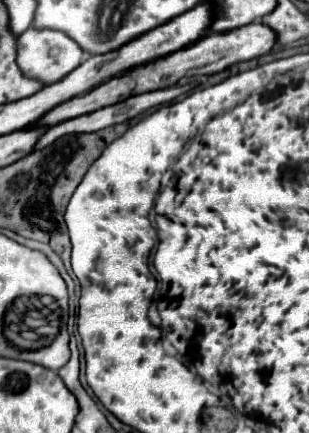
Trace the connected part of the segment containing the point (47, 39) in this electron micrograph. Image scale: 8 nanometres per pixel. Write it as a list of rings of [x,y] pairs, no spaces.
[[[28,28],[24,34],[18,36],[16,60],[18,60],[18,66],[20,66],[22,74],[24,74],[26,78],[32,78],[32,80],[42,82],[44,86],[62,80],[62,78],[64,78],[66,74],[70,74],[76,66],[80,66],[84,58],[86,58],[86,54],[82,52],[82,48],[76,46],[76,42],[74,42],[72,38],[68,38],[66,34],[62,34],[62,32]]]

